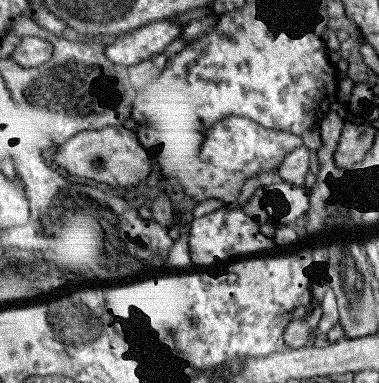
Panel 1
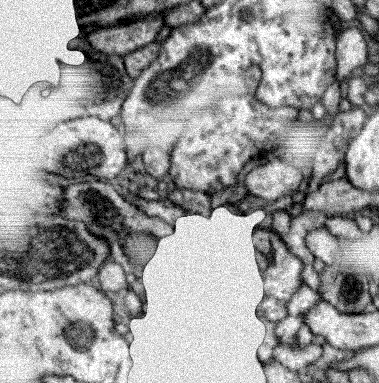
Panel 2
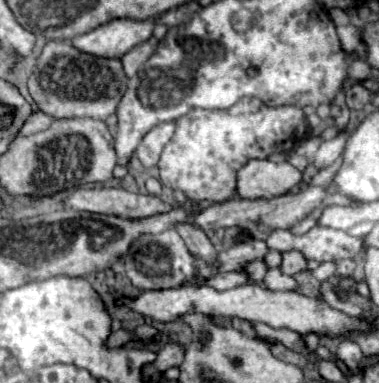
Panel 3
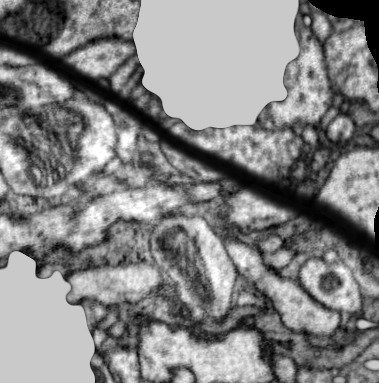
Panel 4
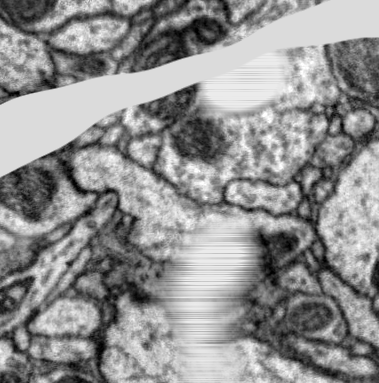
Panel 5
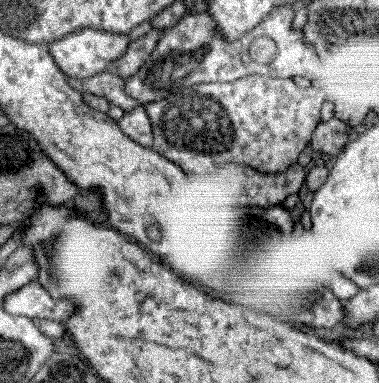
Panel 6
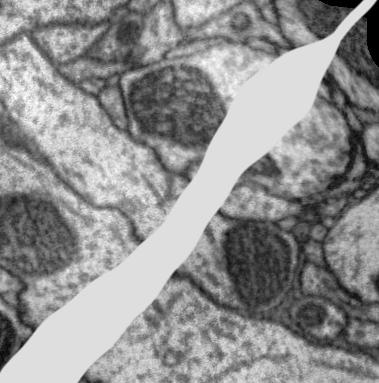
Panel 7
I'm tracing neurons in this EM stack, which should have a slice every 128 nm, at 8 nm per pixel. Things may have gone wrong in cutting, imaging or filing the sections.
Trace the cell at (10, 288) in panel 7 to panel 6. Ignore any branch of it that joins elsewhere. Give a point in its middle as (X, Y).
(32, 300)

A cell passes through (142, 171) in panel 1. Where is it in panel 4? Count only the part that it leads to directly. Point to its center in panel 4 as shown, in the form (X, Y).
(44, 152)

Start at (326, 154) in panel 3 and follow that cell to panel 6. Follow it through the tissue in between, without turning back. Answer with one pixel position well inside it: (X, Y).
(316, 178)

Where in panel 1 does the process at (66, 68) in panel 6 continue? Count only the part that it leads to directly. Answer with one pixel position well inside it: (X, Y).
(133, 48)

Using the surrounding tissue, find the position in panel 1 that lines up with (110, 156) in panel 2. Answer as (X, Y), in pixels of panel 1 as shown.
(112, 165)

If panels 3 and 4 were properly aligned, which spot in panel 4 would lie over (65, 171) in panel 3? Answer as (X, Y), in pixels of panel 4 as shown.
(75, 153)

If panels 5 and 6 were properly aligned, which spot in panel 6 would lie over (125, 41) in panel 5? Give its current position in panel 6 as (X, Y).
(128, 55)

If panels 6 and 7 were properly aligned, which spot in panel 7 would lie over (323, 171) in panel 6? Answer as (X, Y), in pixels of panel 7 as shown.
(350, 198)

